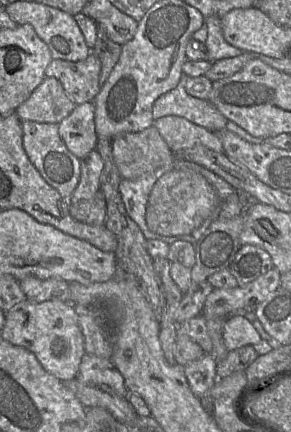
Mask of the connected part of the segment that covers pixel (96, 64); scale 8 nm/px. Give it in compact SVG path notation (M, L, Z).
M92 53L79 62L53 59L46 69L46 76L59 80L76 105L95 101L102 88L100 74L101 61Z

